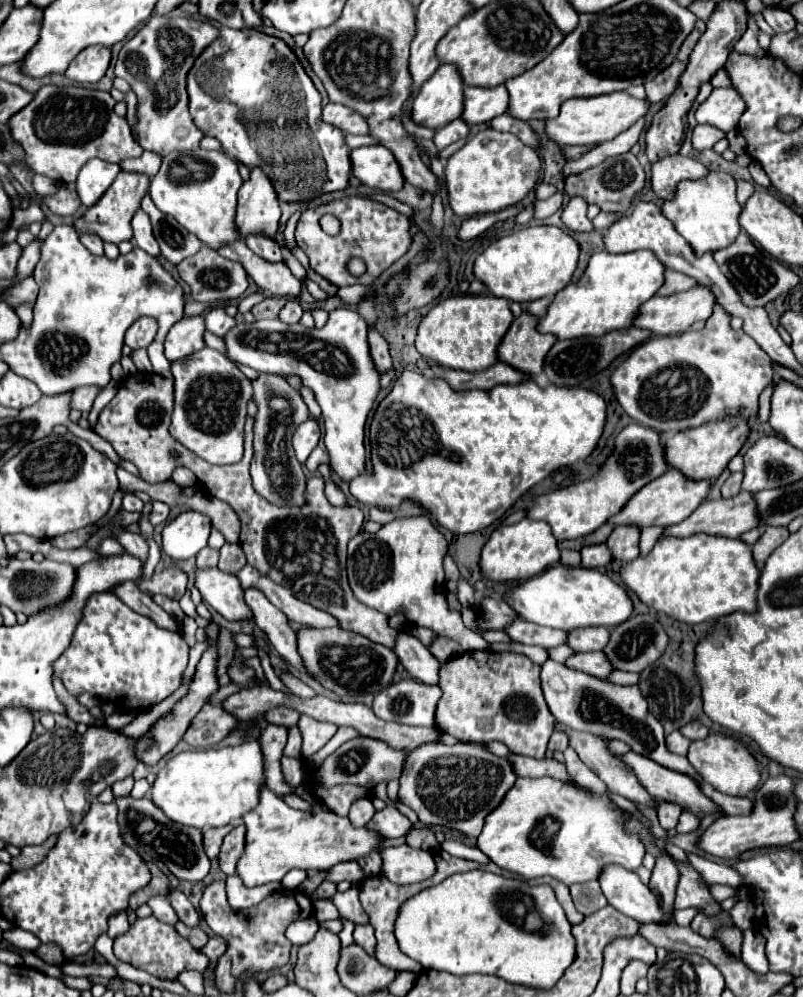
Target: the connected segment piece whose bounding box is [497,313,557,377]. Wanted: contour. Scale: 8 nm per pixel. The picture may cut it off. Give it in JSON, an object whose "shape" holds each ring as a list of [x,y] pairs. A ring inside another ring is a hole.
{"shape":[[[521,313],[511,323],[507,335],[497,349],[499,361],[529,377],[537,377],[543,371],[543,359],[557,341],[551,335],[539,333],[535,327],[537,321],[529,313]]]}

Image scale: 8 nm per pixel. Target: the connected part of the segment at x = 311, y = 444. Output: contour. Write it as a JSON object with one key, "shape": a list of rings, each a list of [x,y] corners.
{"shape":[[[307,419],[305,423],[301,423],[297,427],[297,431],[293,435],[293,447],[295,447],[295,455],[297,455],[297,459],[301,463],[317,447],[319,439],[321,439],[321,429],[319,429],[319,425],[317,425],[315,419]]]}

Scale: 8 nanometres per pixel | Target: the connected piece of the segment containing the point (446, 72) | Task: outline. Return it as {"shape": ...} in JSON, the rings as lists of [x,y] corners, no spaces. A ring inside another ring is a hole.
{"shape":[[[439,65],[413,101],[411,119],[429,129],[441,129],[463,111],[463,81],[451,65]]]}

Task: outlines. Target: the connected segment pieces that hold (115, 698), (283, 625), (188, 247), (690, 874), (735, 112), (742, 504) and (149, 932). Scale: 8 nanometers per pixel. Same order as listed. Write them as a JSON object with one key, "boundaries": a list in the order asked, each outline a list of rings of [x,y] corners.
{"boundaries":[[[[99,593],[87,599],[83,615],[75,627],[75,635],[71,637],[71,645],[53,663],[53,677],[61,679],[65,689],[75,697],[79,697],[81,693],[91,693],[103,701],[113,701],[119,709],[137,711],[153,707],[155,703],[169,697],[183,681],[187,661],[189,645],[179,631],[163,631],[163,627],[155,627],[151,619],[129,609],[113,593]]],[[[255,587],[245,589],[245,601],[253,611],[253,621],[267,633],[275,651],[287,661],[287,665],[307,675],[307,669],[303,667],[297,651],[297,633],[287,625],[287,617]]],[[[149,195],[143,197],[141,207],[151,217],[153,235],[161,247],[161,255],[167,261],[177,265],[185,257],[191,257],[199,251],[199,247],[203,243],[199,243],[199,239],[195,239],[195,235],[191,235],[183,225],[175,223],[175,219],[171,219],[171,215],[163,215],[163,211],[159,211],[155,207],[155,203],[151,203]]],[[[679,865],[679,871],[681,871],[681,879],[679,879],[679,885],[677,885],[675,909],[699,907],[707,915],[719,913],[721,905],[707,891],[707,885],[701,879],[701,875],[689,865]]],[[[729,87],[713,89],[711,95],[697,107],[695,119],[697,123],[707,123],[727,133],[737,127],[743,109],[745,109],[745,101],[735,89]]],[[[741,491],[731,499],[703,501],[683,523],[665,527],[661,537],[689,537],[693,533],[739,537],[753,527],[759,527],[755,501],[751,493]]],[[[153,915],[145,917],[145,919],[137,919],[133,927],[129,927],[127,933],[119,935],[113,943],[113,953],[119,961],[131,963],[133,967],[139,965],[139,969],[145,969],[147,973],[159,977],[159,979],[171,979],[175,981],[177,975],[183,969],[195,969],[195,971],[203,971],[209,965],[209,959],[201,953],[195,951],[187,939],[183,939],[175,927],[165,925],[161,921],[157,921]]]]}

